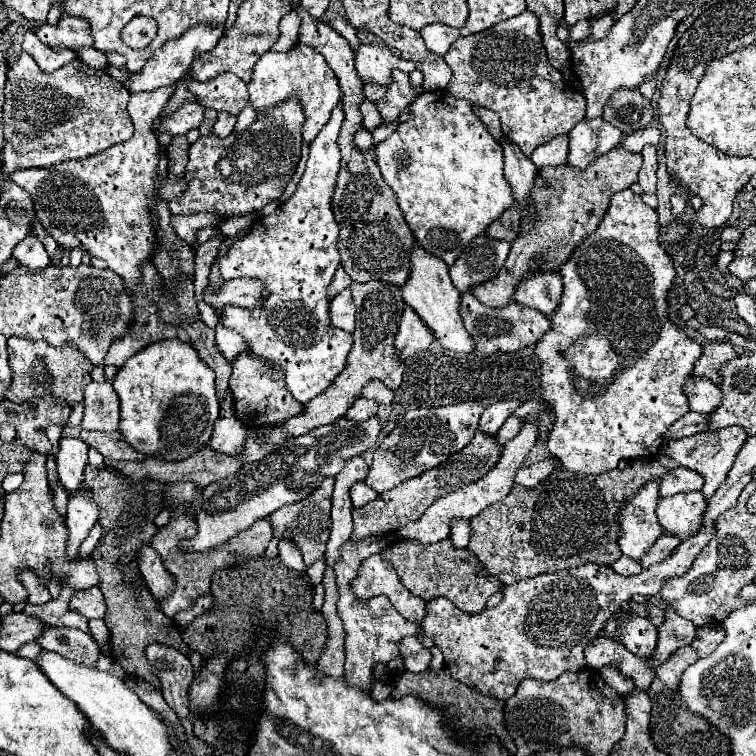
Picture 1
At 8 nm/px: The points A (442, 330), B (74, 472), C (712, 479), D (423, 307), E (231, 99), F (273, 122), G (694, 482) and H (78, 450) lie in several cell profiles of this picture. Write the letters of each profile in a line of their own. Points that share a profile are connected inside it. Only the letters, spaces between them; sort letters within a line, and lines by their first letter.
A D
B H
C
E
F
G

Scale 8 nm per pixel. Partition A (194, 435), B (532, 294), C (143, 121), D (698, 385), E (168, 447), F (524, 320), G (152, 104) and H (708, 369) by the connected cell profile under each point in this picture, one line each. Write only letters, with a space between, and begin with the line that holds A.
A E
B
C G
D
F
H

